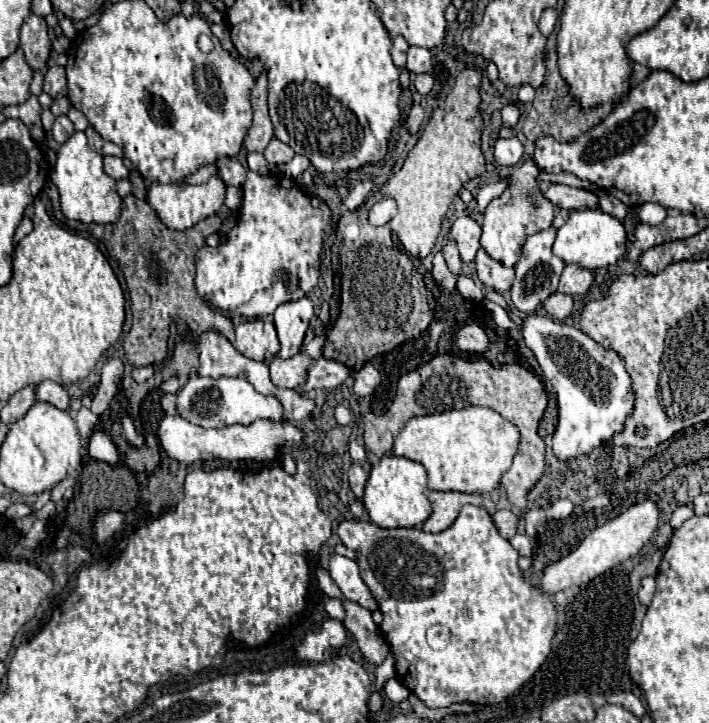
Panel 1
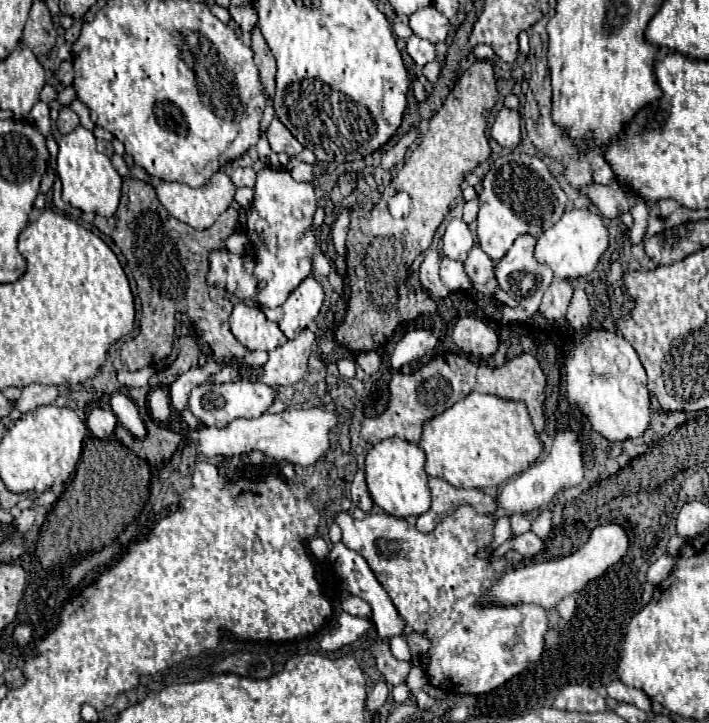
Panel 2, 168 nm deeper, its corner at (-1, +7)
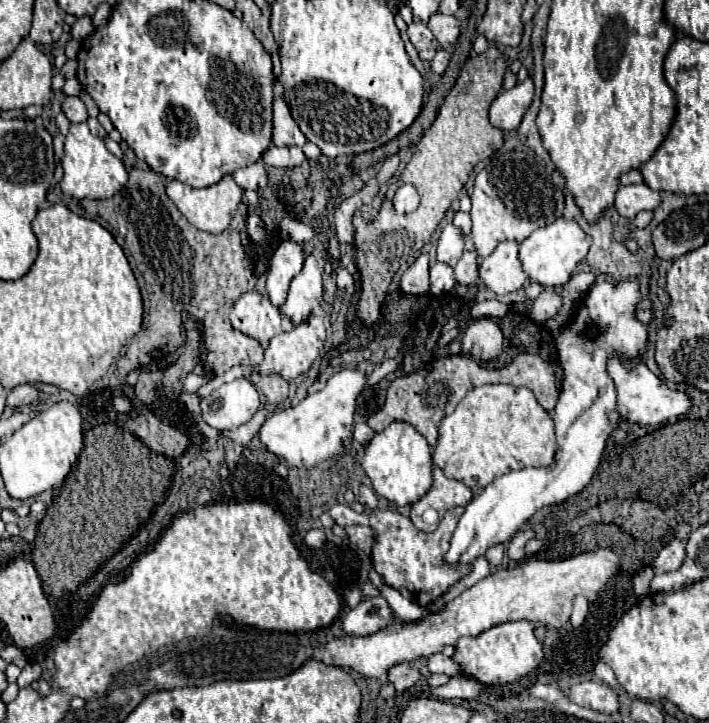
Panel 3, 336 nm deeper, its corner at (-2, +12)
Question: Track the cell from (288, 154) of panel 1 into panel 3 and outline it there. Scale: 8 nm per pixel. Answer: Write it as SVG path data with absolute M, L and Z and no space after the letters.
M280 98L274 102L274 126L272 126L274 146L304 146L306 136L300 132L298 124L292 120L286 102Z

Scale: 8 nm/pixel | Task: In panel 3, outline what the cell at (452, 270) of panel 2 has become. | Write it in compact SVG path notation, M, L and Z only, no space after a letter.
M436 262L430 268L430 282L432 282L432 294L446 294L456 286L456 276L454 268L442 262Z

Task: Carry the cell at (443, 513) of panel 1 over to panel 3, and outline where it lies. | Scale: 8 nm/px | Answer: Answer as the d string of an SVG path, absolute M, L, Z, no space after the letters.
M434 468L434 484L424 498L412 504L410 520L418 530L434 532L444 514L456 506L465 507L472 500L472 490L458 480L444 476L440 468Z

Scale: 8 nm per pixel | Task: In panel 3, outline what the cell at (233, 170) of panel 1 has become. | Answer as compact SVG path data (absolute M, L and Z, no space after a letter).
M256 162L256 164L250 164L250 166L244 166L244 168L238 168L232 178L236 180L236 184L240 188L250 188L250 190L264 190L266 184L268 184L268 176L266 176L266 170L264 170L264 164Z

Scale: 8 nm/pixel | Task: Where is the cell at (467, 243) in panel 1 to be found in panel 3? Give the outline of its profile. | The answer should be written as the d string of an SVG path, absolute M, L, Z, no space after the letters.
M446 224L438 240L438 260L454 266L464 252L464 234L454 224Z

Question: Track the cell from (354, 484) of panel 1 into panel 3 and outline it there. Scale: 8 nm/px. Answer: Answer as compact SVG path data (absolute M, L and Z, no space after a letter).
M360 486L360 490L358 490L358 502L368 510L368 512L372 512L372 510L376 510L376 506L378 506L378 498L376 498L376 492L370 488L370 486Z

